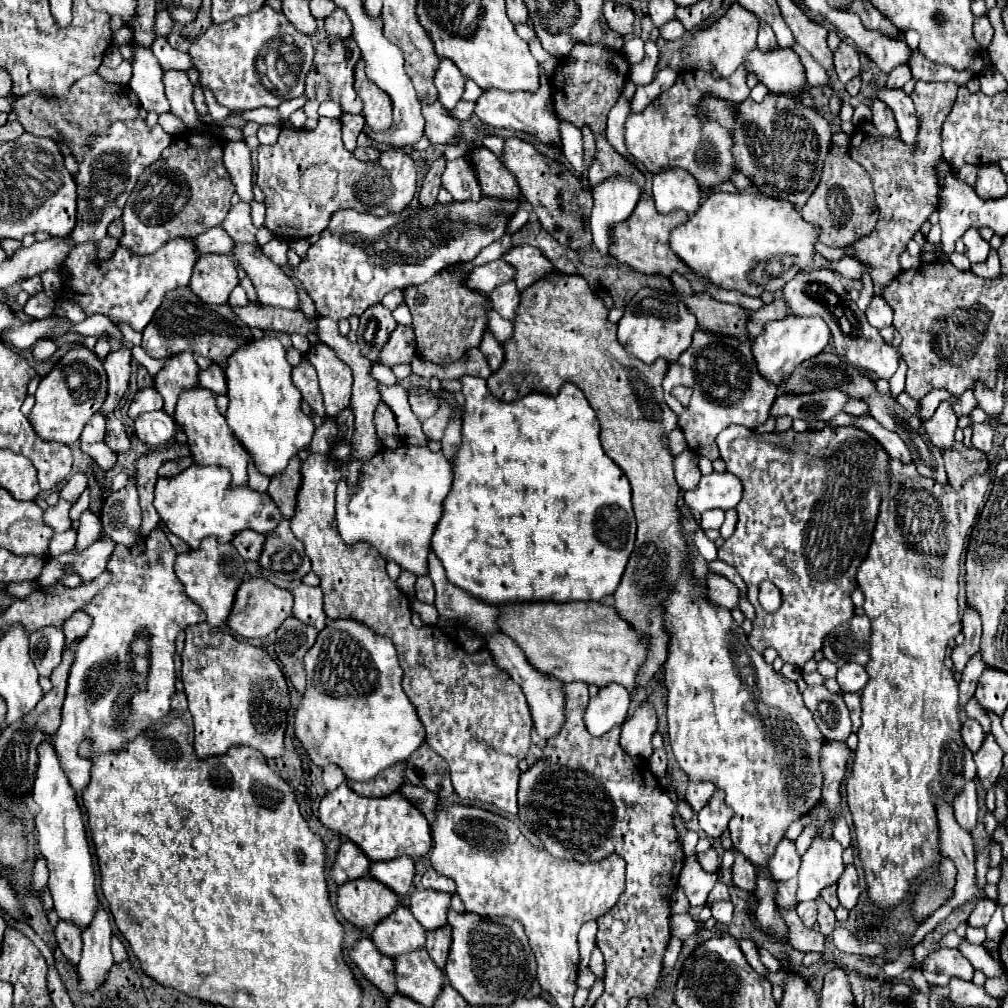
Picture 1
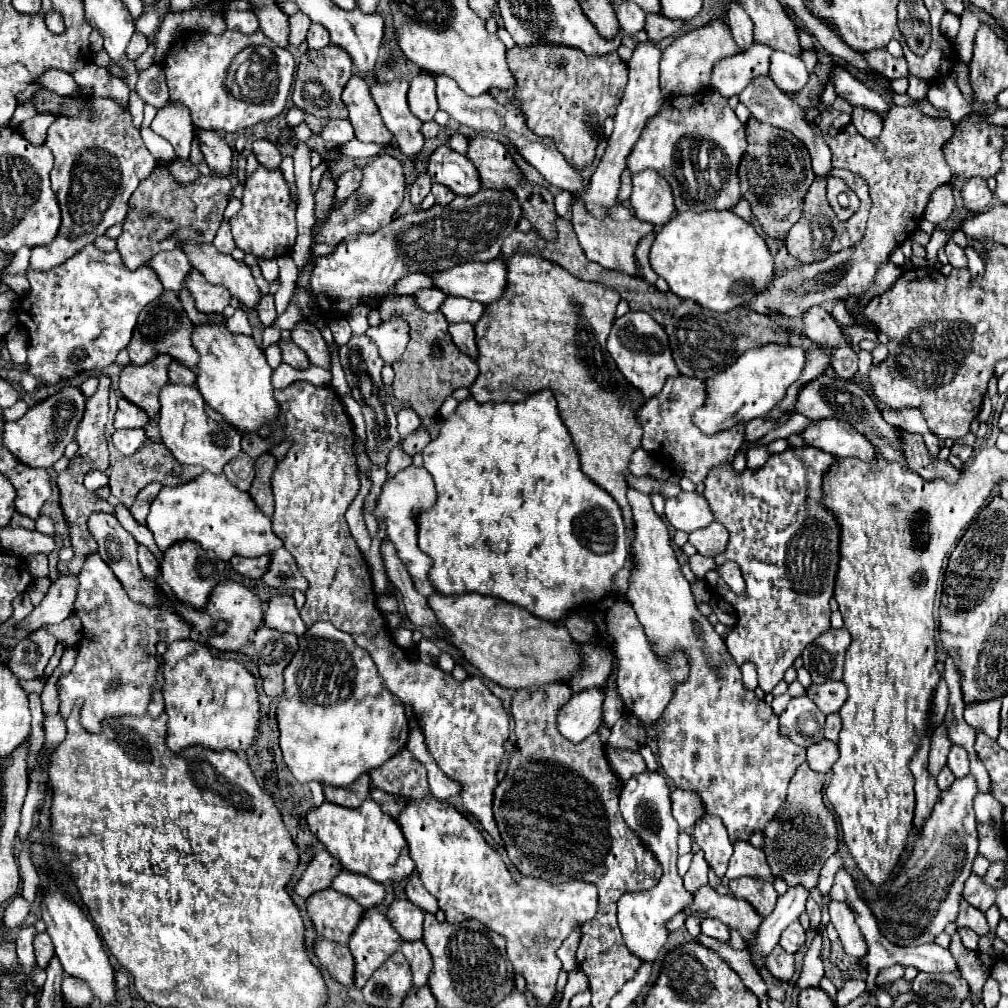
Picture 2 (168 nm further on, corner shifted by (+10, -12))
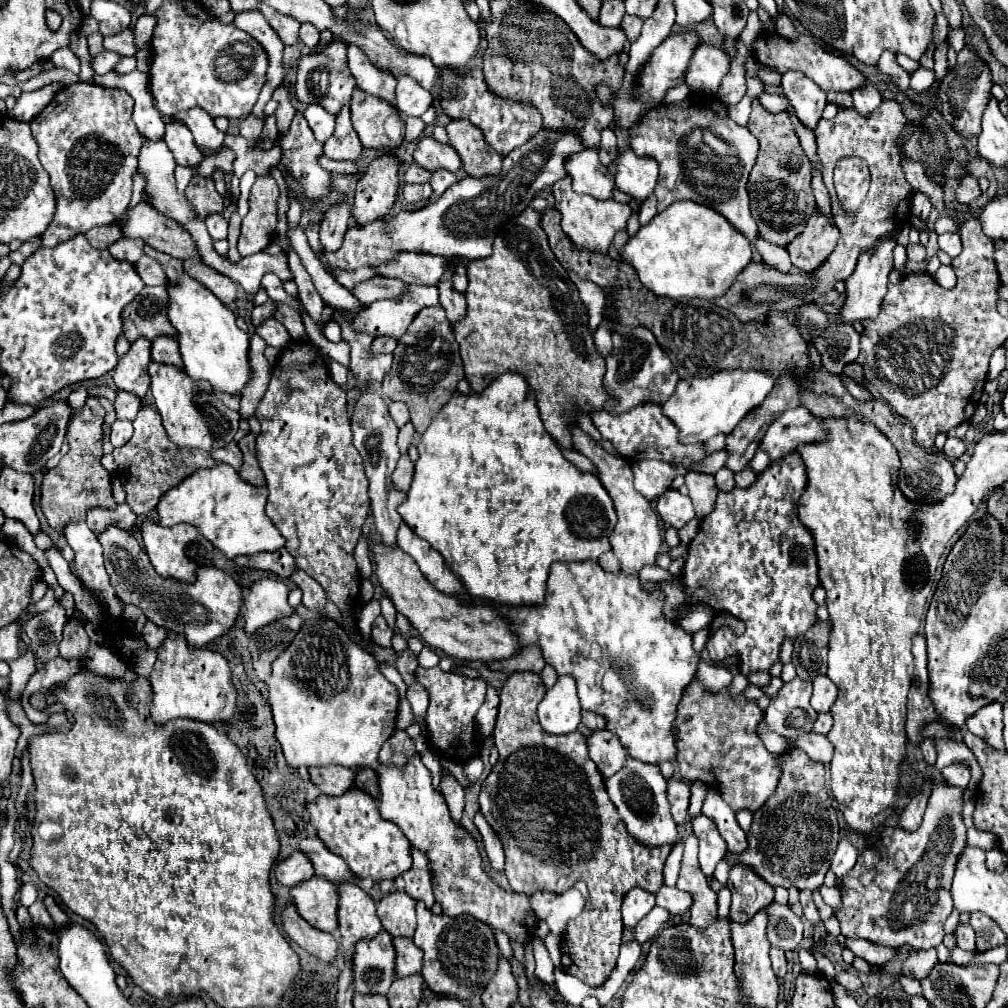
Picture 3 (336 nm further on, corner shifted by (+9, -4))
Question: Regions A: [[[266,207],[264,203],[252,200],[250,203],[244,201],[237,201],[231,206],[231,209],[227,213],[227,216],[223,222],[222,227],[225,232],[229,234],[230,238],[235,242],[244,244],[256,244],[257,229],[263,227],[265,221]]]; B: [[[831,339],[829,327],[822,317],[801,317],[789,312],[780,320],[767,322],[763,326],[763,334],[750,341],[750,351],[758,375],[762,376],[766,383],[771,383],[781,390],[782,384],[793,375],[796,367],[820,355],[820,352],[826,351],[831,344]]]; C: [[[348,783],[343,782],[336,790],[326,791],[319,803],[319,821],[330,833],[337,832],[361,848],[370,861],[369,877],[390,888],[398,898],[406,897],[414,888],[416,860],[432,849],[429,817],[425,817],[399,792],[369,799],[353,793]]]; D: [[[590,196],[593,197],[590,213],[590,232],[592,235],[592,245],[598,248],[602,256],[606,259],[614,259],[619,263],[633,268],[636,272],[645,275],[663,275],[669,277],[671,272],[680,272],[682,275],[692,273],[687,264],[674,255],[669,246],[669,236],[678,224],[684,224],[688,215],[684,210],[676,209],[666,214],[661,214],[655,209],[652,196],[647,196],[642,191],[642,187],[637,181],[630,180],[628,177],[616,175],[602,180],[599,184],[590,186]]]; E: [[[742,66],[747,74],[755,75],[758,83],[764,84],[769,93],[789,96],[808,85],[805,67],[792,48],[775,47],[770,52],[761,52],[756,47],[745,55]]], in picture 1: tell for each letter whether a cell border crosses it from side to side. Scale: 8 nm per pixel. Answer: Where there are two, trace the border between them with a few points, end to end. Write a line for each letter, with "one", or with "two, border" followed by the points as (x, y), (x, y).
A: two, border (250, 203), (250, 218), (257, 228)
B: one
C: two, border (416, 859), (400, 855), (388, 860), (370, 861)
D: two, border (643, 192), (628, 217), (616, 222), (609, 229), (608, 253), (612, 258)
E: one

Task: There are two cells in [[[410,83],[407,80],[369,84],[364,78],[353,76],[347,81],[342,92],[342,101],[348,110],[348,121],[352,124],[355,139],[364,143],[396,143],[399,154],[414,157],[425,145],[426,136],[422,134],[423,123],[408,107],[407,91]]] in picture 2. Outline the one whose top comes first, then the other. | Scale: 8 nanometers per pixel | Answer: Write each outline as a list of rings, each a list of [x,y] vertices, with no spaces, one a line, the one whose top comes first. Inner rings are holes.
[[[353,76],[343,89],[342,101],[348,110],[348,121],[352,124],[356,140],[381,145],[394,141],[372,100],[368,81]]]
[[[407,80],[370,84],[372,100],[379,108],[383,123],[391,131],[399,154],[414,157],[425,145],[426,136],[422,134],[423,123],[408,107],[407,91],[410,83]]]

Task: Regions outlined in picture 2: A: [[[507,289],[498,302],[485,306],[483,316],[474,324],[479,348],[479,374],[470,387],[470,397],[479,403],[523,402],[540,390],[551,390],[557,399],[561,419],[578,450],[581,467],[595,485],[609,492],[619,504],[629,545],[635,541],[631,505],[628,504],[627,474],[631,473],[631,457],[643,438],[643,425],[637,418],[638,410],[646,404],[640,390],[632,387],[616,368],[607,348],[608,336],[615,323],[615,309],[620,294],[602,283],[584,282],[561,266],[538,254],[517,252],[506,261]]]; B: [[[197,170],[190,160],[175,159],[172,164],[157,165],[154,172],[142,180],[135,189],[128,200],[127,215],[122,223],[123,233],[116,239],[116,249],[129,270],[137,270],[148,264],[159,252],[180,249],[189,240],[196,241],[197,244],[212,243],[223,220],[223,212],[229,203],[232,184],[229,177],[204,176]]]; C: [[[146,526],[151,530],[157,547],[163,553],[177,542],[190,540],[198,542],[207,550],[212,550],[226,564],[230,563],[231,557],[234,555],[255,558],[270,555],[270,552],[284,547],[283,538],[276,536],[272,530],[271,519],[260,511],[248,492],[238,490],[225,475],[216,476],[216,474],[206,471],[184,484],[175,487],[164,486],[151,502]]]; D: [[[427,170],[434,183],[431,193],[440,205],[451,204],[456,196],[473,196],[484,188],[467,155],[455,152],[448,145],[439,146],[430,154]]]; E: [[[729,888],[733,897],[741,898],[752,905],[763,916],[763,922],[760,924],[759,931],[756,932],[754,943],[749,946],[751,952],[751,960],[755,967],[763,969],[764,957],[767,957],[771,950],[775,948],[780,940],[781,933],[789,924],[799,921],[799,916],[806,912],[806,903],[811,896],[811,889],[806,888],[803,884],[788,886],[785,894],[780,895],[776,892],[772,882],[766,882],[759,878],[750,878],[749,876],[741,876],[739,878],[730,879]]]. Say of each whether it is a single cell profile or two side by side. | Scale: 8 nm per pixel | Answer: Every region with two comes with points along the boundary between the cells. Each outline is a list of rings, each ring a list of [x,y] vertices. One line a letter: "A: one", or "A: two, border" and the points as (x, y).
A: one
B: two, border (165, 166), (178, 183), (189, 183), (200, 175)
C: one
D: two, border (434, 183), (443, 183), (456, 195)
E: two, border (780, 895), (776, 899), (770, 914), (764, 919)

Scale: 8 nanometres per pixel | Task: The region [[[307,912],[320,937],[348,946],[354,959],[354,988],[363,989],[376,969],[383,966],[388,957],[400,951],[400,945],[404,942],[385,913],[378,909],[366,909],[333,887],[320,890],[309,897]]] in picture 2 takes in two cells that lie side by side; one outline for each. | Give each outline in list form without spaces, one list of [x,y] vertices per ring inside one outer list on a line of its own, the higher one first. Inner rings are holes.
[[[329,887],[309,897],[307,912],[320,937],[346,945],[366,908]]]
[[[366,909],[346,944],[354,959],[354,988],[363,989],[376,969],[383,966],[388,957],[400,951],[402,942],[404,940],[385,913],[378,909]]]

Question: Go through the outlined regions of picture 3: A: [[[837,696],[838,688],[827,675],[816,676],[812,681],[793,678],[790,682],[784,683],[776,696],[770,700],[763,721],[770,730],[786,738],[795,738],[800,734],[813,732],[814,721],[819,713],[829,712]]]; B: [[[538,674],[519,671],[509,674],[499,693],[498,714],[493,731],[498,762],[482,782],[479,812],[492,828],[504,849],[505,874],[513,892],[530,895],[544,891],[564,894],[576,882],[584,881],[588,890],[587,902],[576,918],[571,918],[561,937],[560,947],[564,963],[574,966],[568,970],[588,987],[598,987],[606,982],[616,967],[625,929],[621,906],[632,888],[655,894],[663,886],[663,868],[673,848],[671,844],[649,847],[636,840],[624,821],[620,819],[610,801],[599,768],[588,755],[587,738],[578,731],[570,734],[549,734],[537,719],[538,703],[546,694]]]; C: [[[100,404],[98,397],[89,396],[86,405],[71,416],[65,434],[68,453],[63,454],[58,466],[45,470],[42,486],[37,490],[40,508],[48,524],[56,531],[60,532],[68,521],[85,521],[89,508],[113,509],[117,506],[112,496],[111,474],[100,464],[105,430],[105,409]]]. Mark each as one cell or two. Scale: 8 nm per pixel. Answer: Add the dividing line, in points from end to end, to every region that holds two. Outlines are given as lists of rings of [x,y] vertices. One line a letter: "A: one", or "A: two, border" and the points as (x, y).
A: two, border (811, 681), (812, 689), (809, 703), (818, 713)
B: one
C: one

